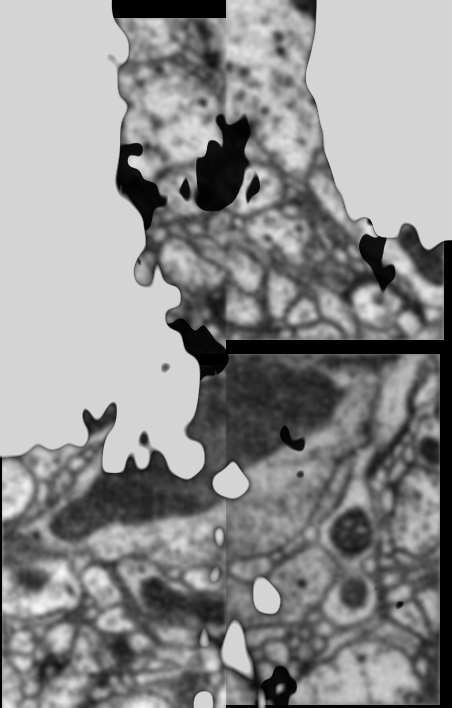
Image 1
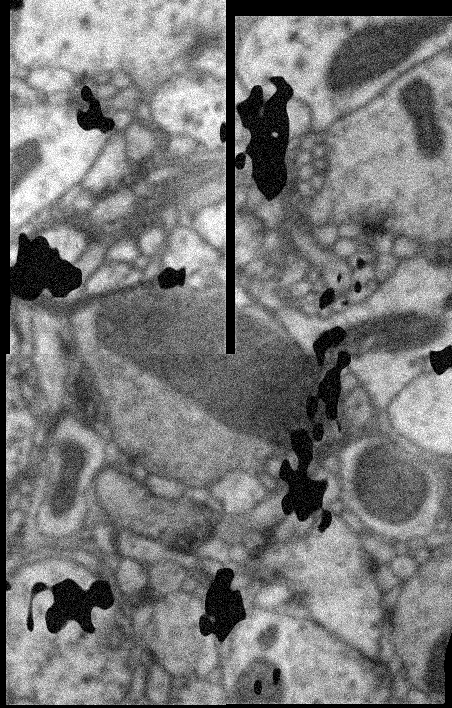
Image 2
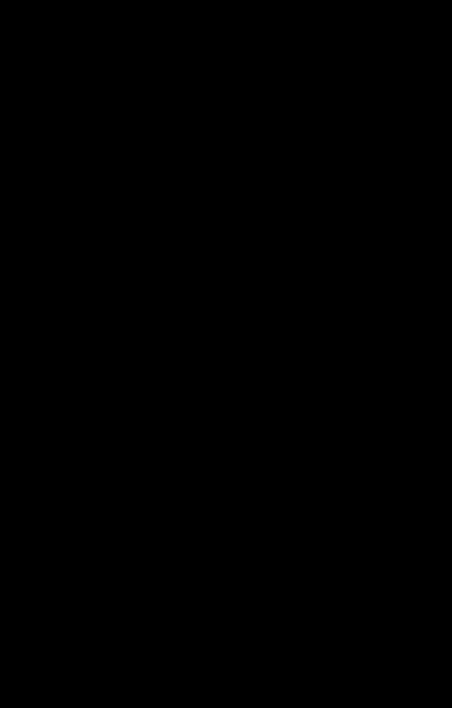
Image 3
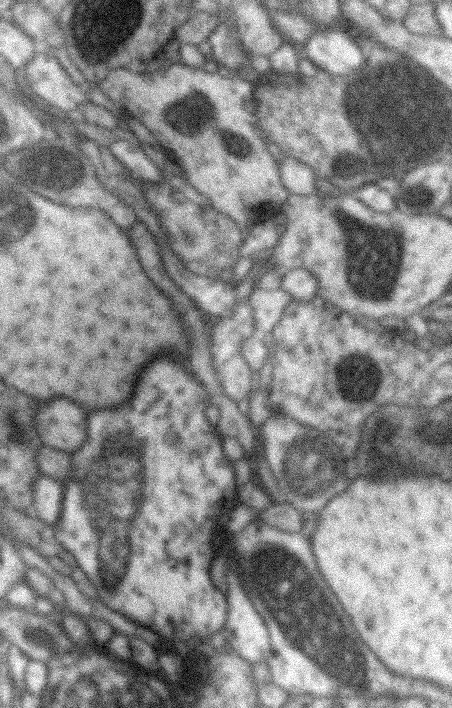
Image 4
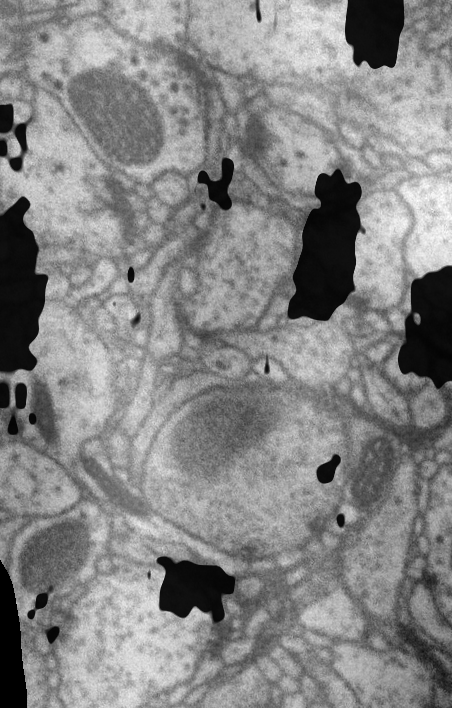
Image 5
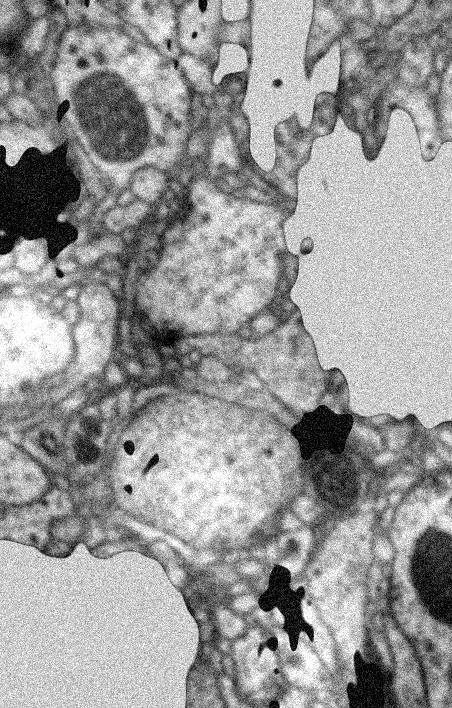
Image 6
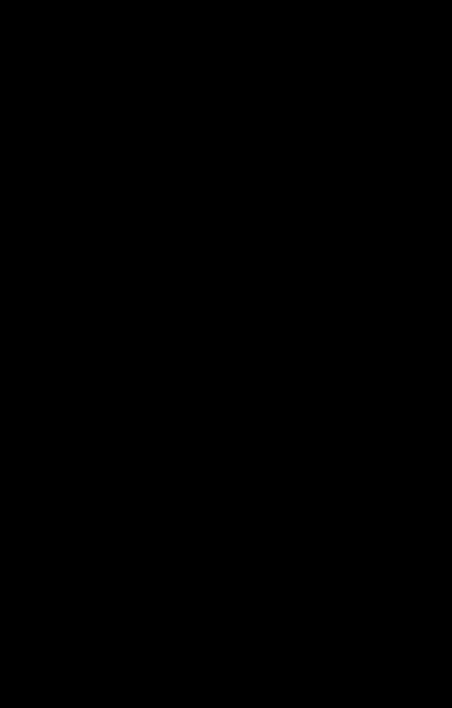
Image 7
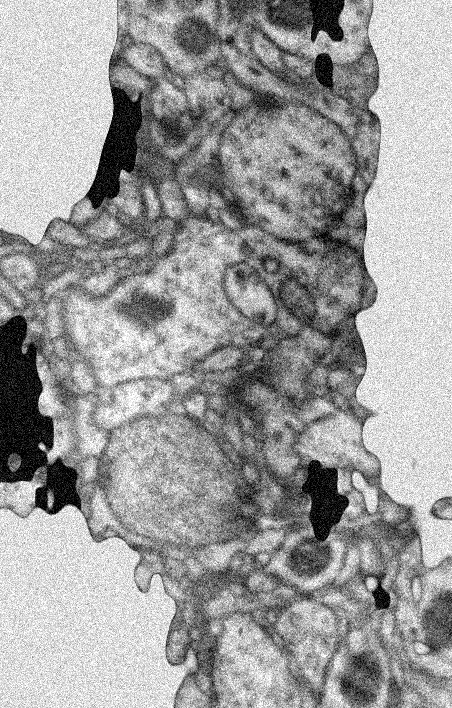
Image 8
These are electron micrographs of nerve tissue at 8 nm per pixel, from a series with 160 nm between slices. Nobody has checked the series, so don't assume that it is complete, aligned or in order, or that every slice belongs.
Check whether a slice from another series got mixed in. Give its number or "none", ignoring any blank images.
4

